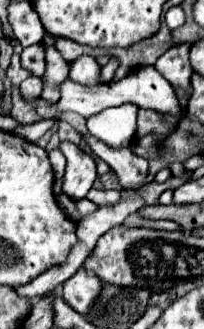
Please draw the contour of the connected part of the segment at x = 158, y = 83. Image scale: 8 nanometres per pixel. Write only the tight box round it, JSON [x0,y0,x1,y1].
[58,67,180,117]

